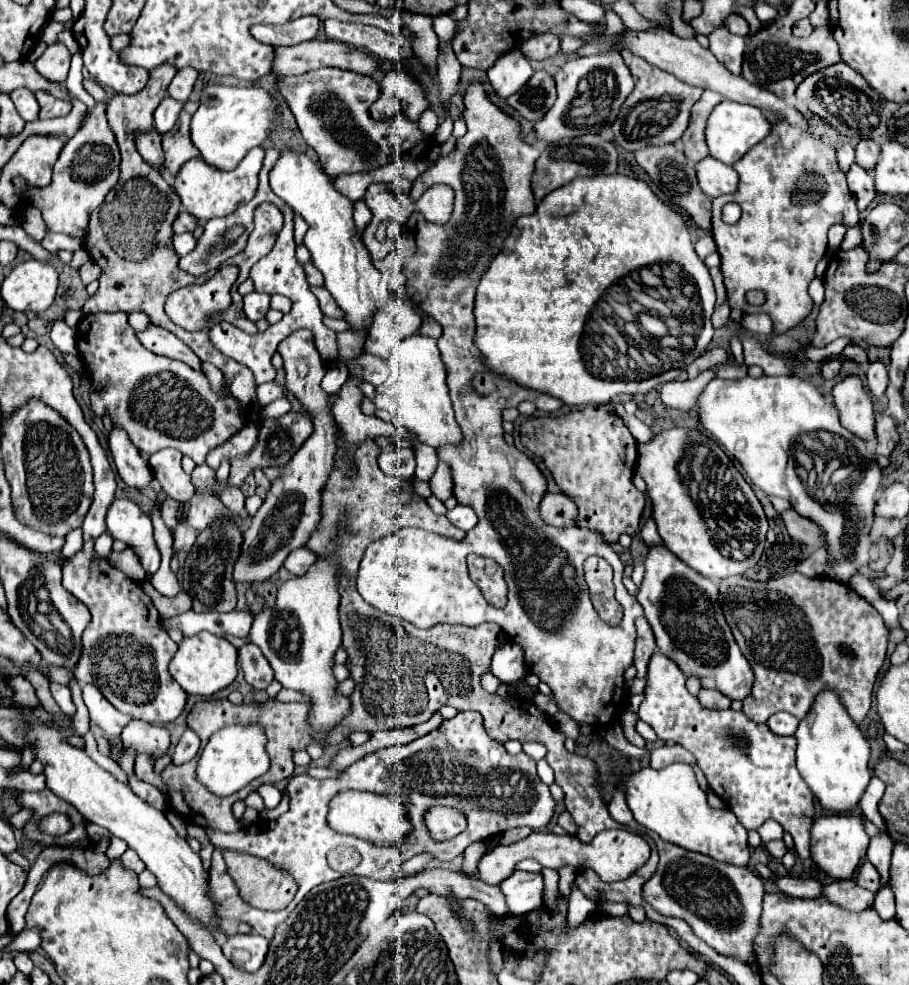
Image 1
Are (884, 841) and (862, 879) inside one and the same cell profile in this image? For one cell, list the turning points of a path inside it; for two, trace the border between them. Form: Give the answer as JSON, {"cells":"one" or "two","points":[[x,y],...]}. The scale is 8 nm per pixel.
{"cells":"two","points":[[866,861],[871,862],[871,864],[873,864],[873,866],[875,866],[875,868],[877,869],[877,872],[880,876],[880,887]]}

